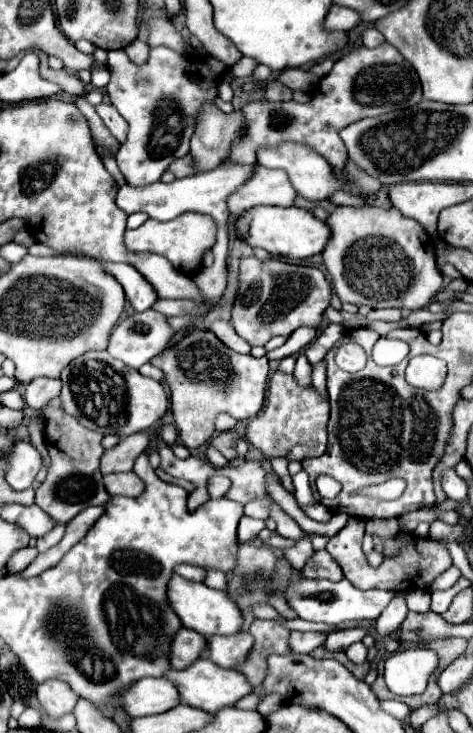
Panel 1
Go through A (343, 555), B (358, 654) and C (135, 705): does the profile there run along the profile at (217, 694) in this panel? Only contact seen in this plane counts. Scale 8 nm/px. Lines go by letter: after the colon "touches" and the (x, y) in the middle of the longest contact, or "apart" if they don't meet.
A: apart
B: apart
C: touches (175, 687)

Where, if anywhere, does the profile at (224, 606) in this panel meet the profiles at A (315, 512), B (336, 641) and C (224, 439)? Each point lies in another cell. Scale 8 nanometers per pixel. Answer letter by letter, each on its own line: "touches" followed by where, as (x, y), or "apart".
A: apart
B: apart
C: apart

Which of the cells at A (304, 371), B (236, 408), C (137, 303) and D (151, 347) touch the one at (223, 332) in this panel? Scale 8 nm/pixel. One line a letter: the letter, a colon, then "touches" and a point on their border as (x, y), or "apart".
A: apart
B: touches (225, 344)
C: apart
D: apart

